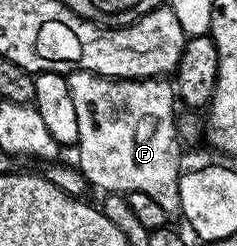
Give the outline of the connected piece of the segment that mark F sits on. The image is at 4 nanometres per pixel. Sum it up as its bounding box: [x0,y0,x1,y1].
[66,70,181,216]

